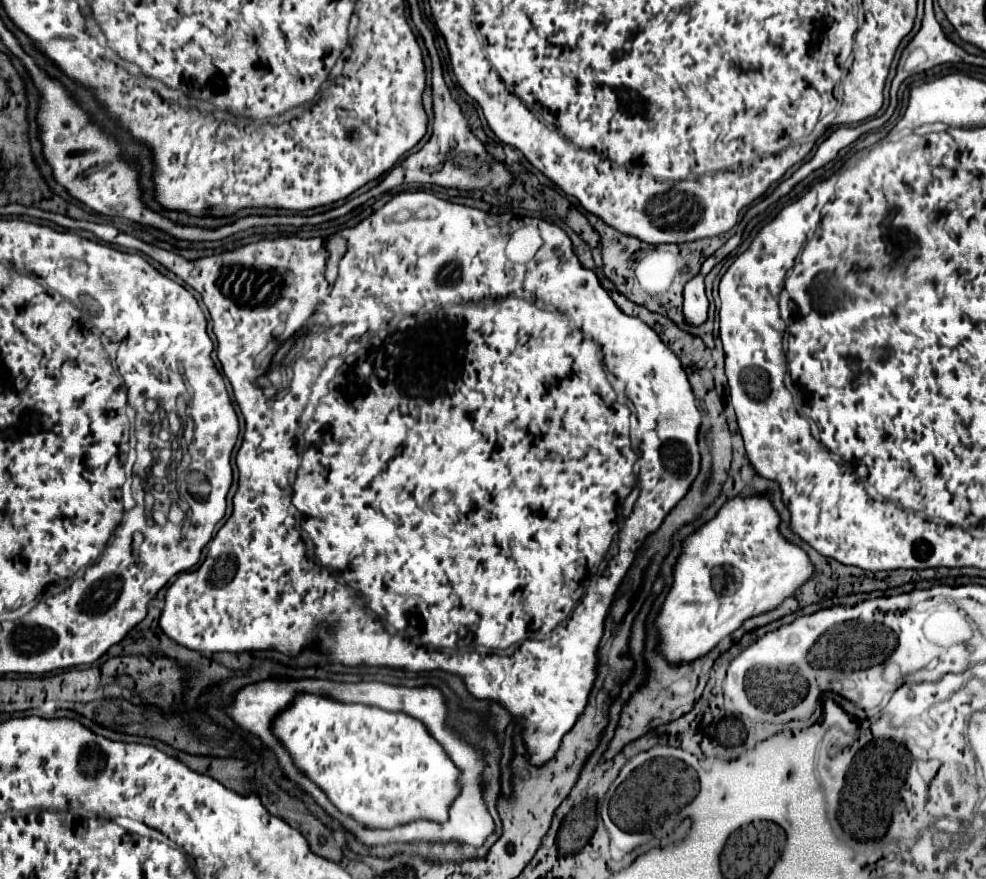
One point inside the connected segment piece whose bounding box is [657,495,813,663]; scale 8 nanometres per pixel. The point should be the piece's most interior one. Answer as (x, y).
(737, 566)

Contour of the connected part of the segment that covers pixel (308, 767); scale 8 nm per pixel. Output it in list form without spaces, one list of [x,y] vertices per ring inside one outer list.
[[[299,693],[289,709],[273,723],[273,733],[289,749],[295,765],[317,783],[341,813],[371,829],[393,829],[421,819],[447,821],[449,805],[459,793],[459,771],[421,721],[405,713],[387,713],[377,707],[345,705],[325,697]]]

